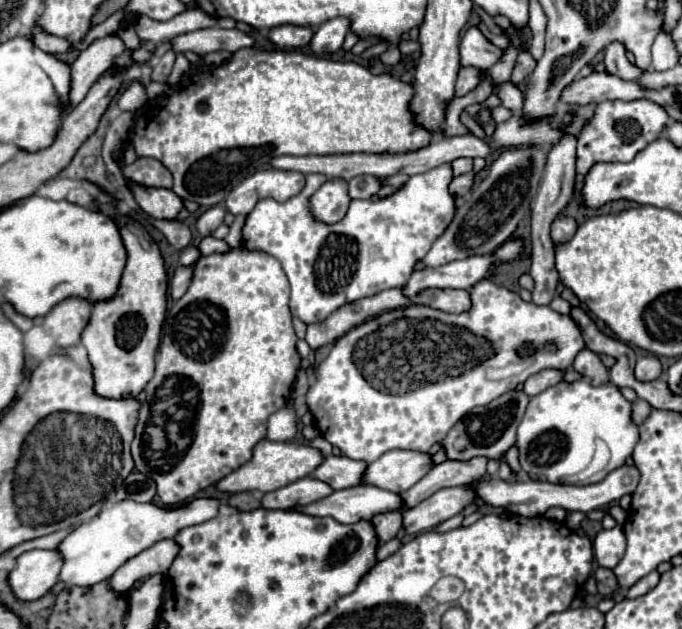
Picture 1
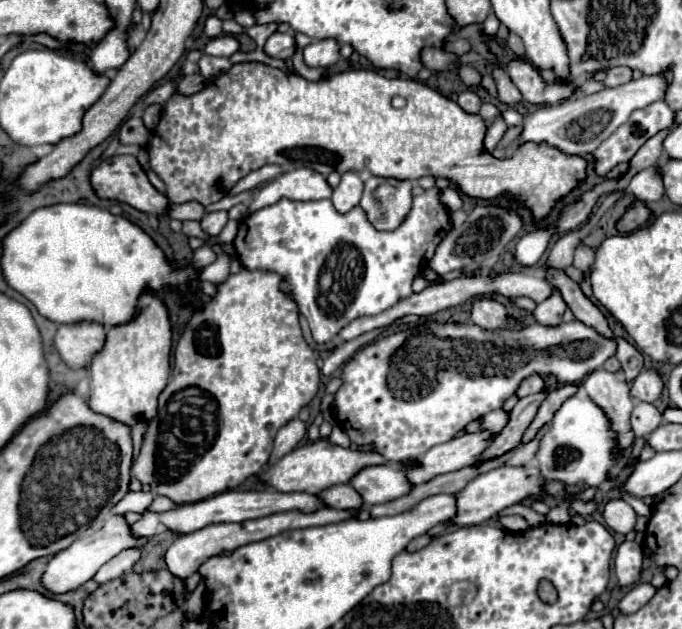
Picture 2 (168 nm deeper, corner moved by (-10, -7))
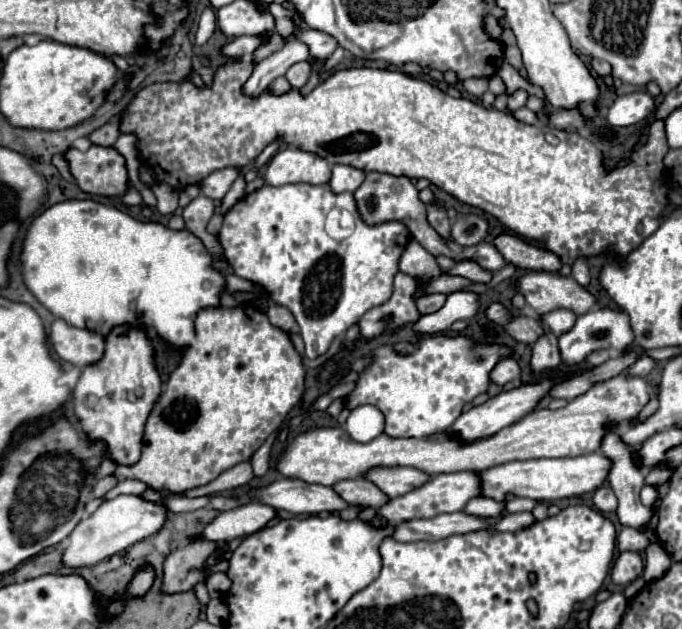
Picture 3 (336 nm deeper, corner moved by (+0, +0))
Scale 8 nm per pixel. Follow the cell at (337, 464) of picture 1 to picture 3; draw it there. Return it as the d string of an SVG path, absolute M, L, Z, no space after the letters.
M378 466L364 474L368 482L374 482L388 498L402 496L424 482L430 480L430 474L420 472L416 468L402 468L402 466Z

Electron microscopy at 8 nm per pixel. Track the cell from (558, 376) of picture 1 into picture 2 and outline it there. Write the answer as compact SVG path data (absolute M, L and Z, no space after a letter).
M530 375L516 389L516 397L526 397L526 395L532 395L532 393L538 393L540 389L544 389L544 379L540 375Z

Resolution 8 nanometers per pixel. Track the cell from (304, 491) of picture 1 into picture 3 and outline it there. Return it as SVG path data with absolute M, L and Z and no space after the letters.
M354 478L354 480L340 480L334 486L334 492L348 504L360 504L370 508L380 508L388 502L388 498L368 480Z

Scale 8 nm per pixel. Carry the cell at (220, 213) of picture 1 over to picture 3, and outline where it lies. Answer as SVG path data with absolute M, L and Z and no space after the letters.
M198 196L196 200L192 200L186 208L184 208L184 222L186 222L186 228L202 240L202 244L208 248L208 250L214 250L214 252L222 252L216 236L208 234L206 232L206 224L208 220L212 218L214 214L214 202L206 196Z

